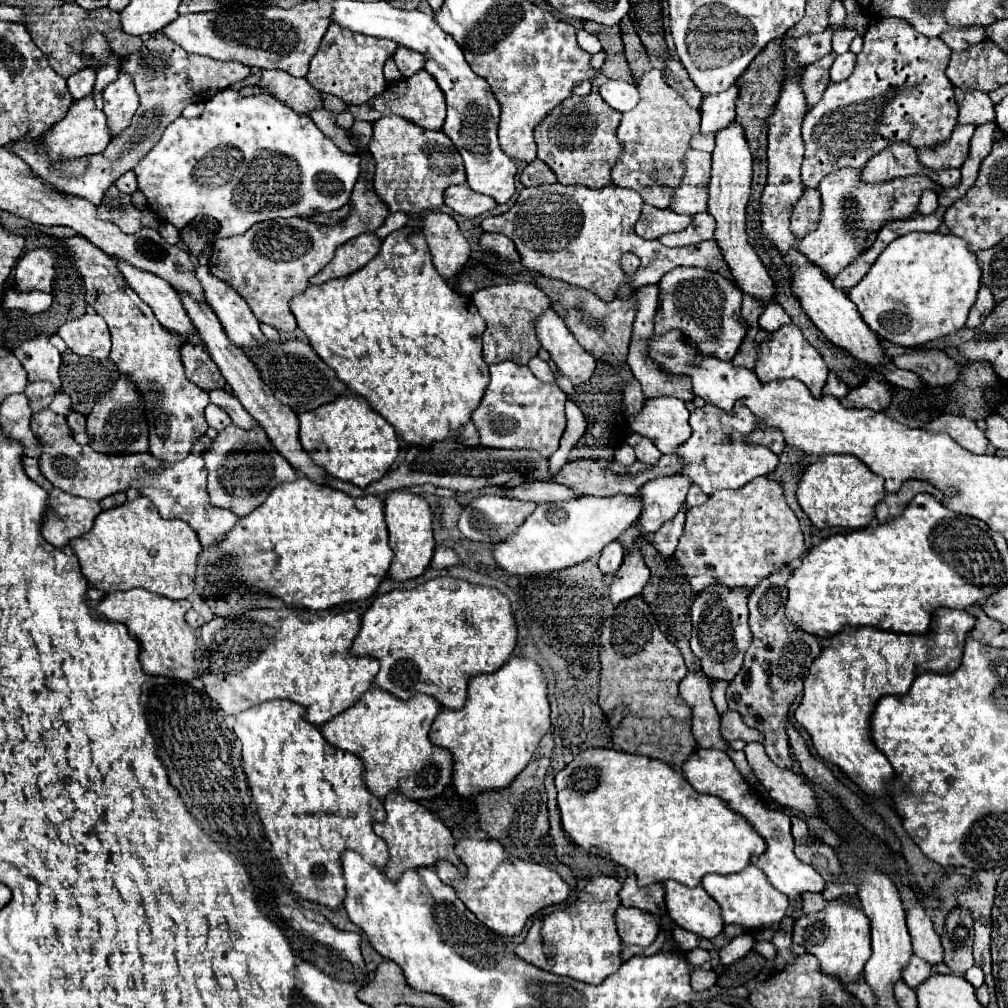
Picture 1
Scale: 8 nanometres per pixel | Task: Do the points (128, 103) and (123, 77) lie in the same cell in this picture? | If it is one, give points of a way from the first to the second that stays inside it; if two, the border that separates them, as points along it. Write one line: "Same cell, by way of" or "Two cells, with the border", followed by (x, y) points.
Same cell, by way of (124, 90)

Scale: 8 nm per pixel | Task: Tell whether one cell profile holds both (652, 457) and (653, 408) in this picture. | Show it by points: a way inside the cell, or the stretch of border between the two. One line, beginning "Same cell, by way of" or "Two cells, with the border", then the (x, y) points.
Two cells, with the border (630, 431), (650, 439), (660, 450), (660, 453), (663, 454)

